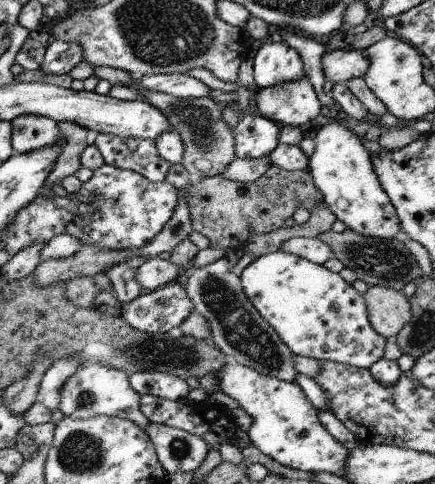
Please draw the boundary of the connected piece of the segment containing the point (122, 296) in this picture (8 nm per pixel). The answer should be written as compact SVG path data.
M130 258L102 270L102 273L110 280L113 295L120 305L134 300L140 294L141 286L134 276L136 276L136 268L142 266L144 261L144 258Z

